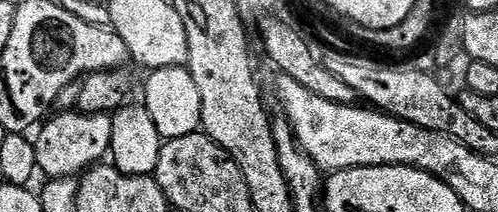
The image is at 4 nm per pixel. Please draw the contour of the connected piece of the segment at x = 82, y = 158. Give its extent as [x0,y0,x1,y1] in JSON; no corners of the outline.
[34,109,113,179]

